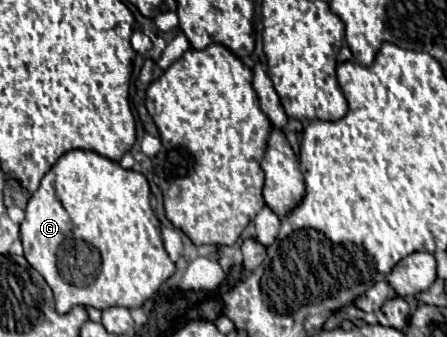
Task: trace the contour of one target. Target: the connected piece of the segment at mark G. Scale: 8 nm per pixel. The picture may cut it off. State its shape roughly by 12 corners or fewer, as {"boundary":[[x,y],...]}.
{"boundary":[[70,150],[20,224],[56,312],[174,274],[144,174]]}

